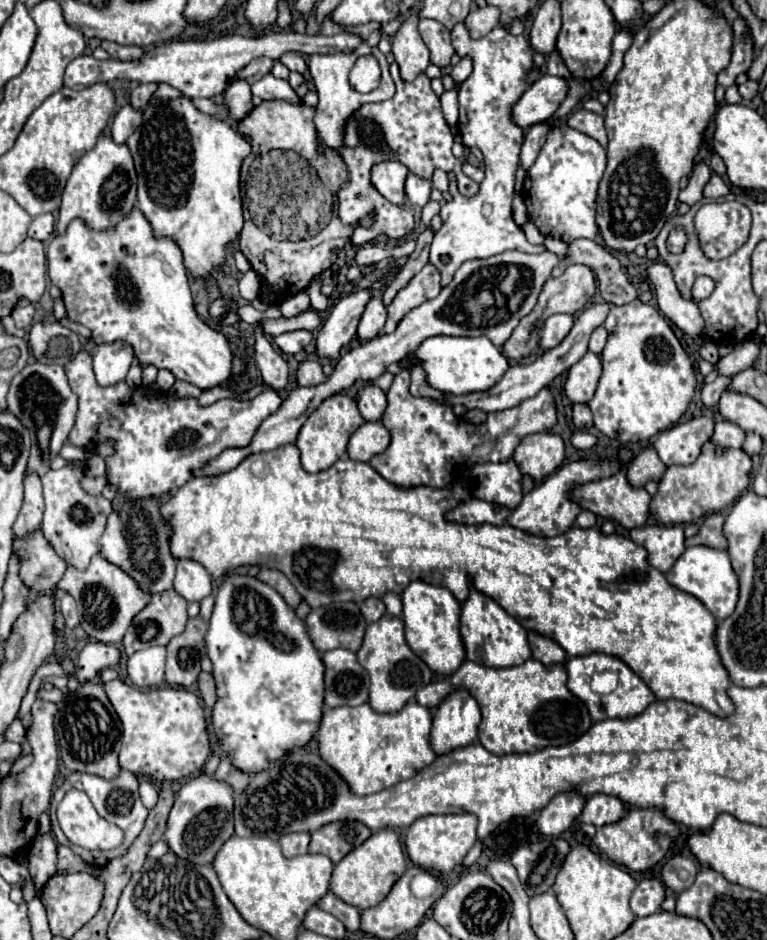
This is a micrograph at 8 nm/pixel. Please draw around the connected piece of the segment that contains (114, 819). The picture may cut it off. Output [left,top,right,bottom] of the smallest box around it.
[48,770,148,866]

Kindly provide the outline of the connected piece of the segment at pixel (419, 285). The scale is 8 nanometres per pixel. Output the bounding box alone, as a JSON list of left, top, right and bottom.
[380,264,442,334]

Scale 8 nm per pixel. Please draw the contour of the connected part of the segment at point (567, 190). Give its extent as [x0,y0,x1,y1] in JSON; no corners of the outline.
[522,124,606,242]

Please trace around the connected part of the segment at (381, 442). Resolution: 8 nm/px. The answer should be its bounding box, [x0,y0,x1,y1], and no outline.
[348,422,390,462]

